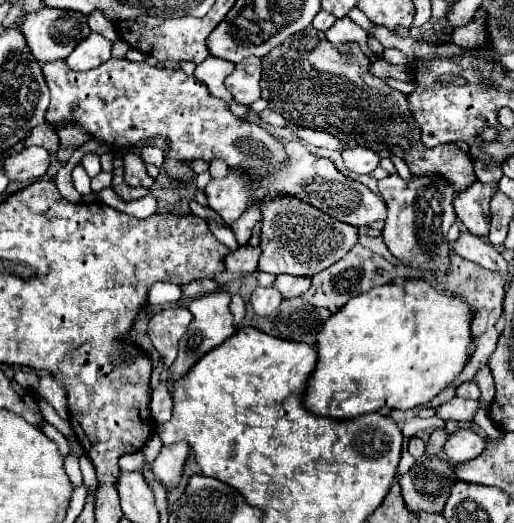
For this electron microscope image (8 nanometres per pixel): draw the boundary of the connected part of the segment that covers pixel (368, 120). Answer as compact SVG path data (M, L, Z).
M310 25L262 57L262 99L296 127L326 131L350 147L370 147L402 157L412 175L442 175L456 191L474 183L470 157L450 143L431 149L424 147L422 131L410 113L406 95L386 85L382 77L374 77L370 65L368 55L358 43L336 47Z

